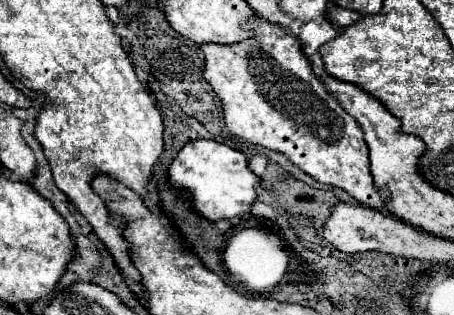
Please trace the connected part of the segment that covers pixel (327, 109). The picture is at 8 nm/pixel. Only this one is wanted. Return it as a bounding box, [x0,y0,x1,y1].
[202,18,388,208]

